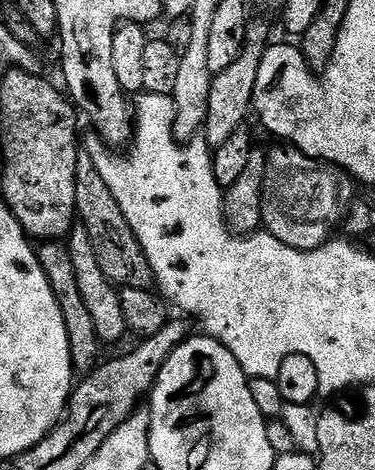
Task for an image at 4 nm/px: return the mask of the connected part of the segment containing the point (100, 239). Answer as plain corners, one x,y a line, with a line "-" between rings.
86,168
86,176
76,176
76,216
79,225
83,226
86,236
93,245
93,254
97,257
98,268
108,277
109,282
117,288
125,290
152,290
154,279
150,260
146,260
146,252
142,252
142,244
134,236
130,224
126,224
126,216
122,216
122,208
118,208
118,200
106,188
106,180
98,176
98,172

